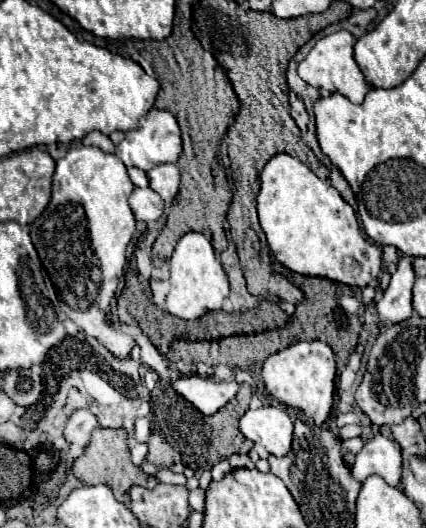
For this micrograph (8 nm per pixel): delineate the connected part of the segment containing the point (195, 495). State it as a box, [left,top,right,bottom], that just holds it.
[189,488,205,512]

